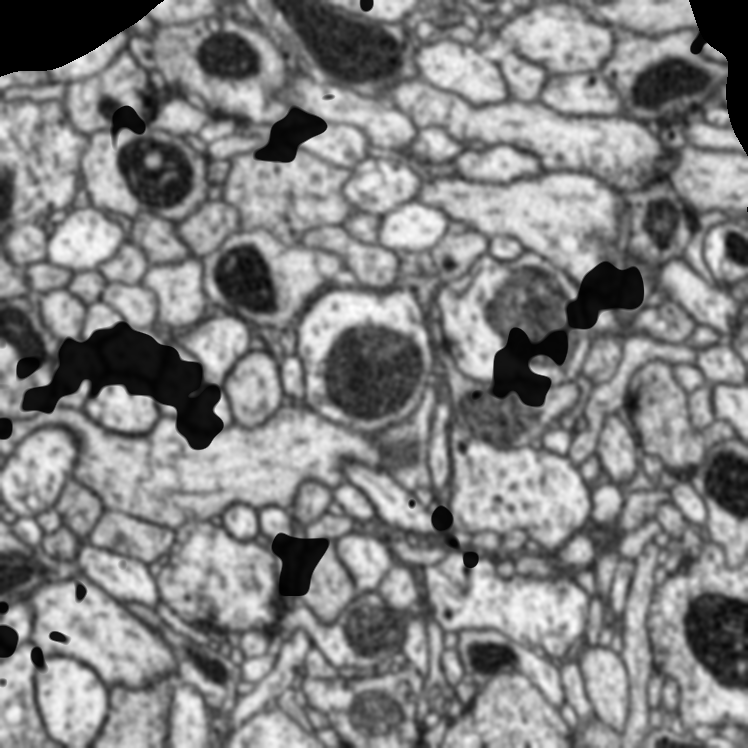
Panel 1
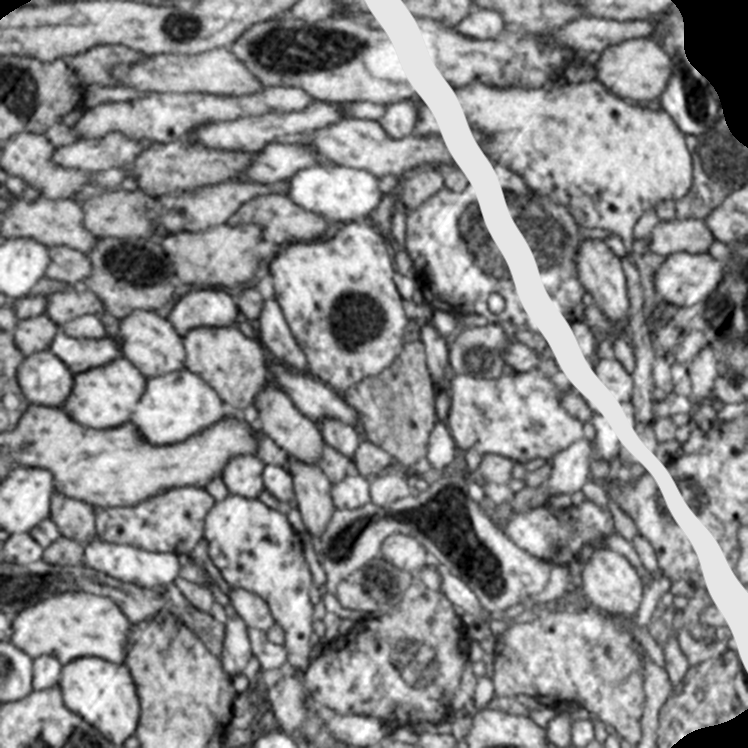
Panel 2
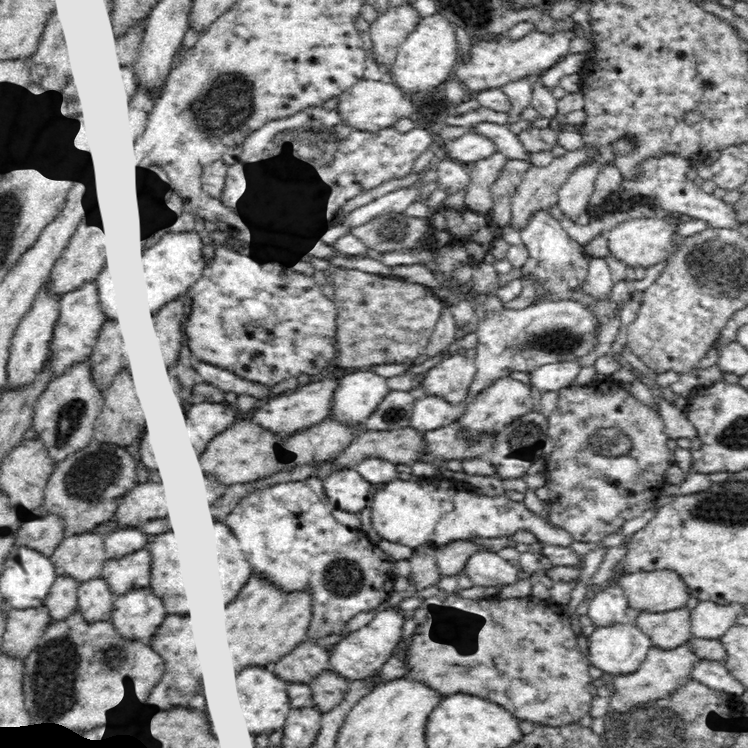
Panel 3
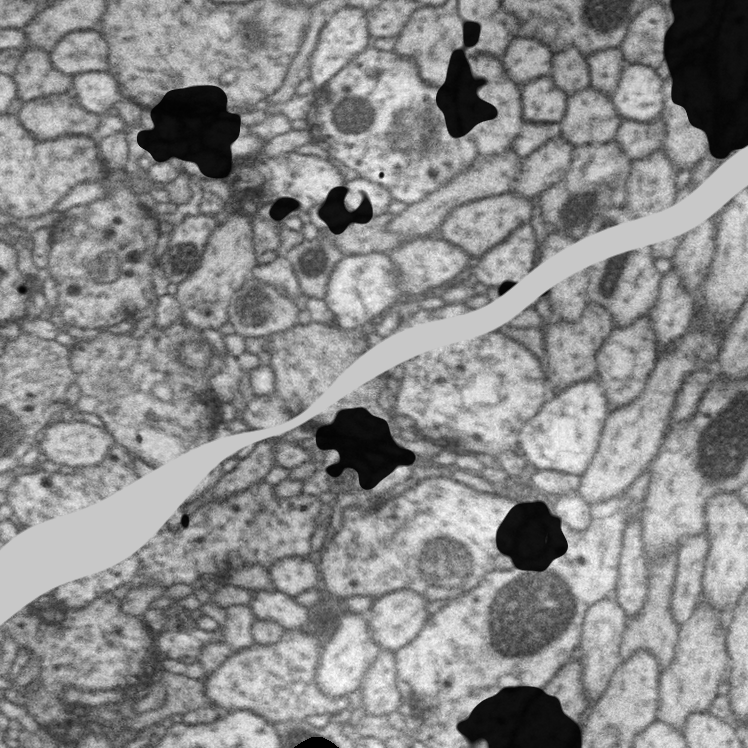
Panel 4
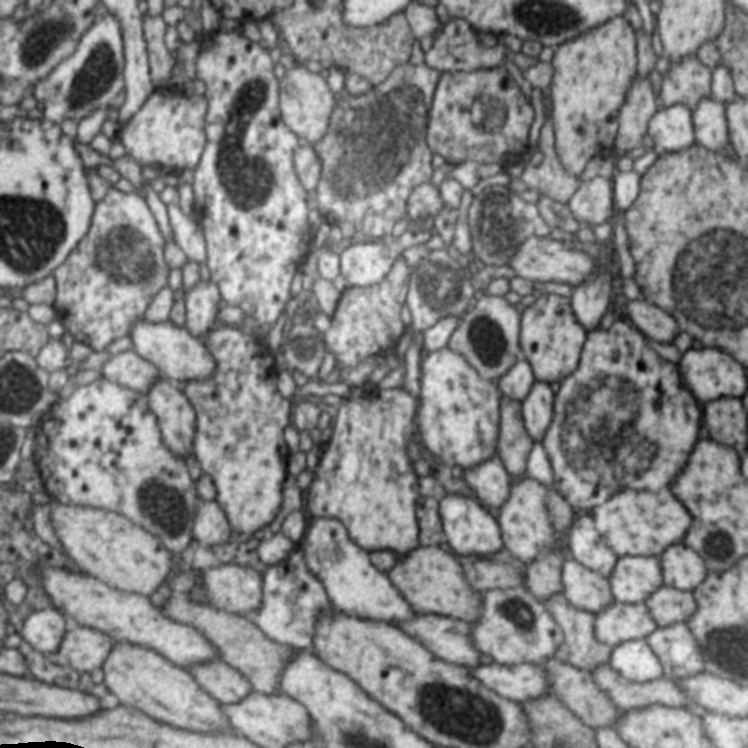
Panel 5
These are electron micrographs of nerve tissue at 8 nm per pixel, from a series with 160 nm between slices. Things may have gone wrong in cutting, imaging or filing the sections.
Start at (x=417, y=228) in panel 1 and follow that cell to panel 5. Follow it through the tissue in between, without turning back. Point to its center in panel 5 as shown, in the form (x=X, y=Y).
(x=356, y=588)

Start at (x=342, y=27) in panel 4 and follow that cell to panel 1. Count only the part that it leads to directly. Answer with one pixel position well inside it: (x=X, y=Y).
(x=126, y=579)

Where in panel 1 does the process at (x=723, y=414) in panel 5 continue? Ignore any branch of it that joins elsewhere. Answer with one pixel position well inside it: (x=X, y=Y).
(x=79, y=507)

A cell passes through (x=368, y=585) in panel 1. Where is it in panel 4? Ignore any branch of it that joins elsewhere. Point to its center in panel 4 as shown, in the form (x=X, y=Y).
(x=281, y=273)

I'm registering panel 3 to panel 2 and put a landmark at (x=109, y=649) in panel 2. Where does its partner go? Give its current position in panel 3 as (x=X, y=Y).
(x=440, y=693)

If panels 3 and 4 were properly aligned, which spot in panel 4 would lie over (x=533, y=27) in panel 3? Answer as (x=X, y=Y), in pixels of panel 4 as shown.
(x=228, y=717)

